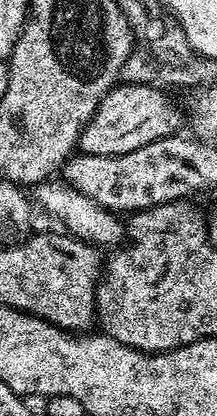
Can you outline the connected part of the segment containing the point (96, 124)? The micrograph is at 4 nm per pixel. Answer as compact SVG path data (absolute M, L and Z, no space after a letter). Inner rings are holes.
M117 84L98 104L91 120L84 125L78 143L79 153L94 156L118 156L134 152L134 148L146 148L146 144L154 144L154 140L173 137L181 125L185 125L186 118L182 113L182 106L171 98L167 89L155 84Z

